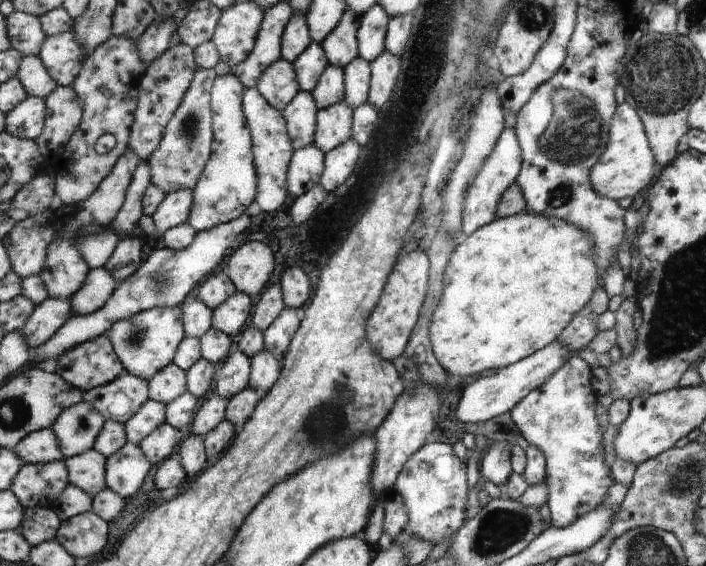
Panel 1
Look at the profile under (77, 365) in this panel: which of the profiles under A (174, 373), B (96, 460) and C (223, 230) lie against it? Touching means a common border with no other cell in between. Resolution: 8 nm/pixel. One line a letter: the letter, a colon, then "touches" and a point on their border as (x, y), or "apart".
A: apart
B: apart
C: touches (81, 343)

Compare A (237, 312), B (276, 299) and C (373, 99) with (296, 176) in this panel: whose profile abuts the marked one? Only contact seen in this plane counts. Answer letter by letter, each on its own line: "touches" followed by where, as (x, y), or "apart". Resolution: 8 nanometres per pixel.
A: apart
B: apart
C: apart

